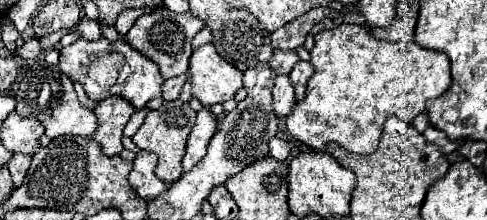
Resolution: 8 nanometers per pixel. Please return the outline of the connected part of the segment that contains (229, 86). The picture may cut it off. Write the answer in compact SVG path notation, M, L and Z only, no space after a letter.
M204 44L192 52L188 80L192 84L192 96L204 106L226 102L242 88L242 72L228 64L216 52L214 44Z

